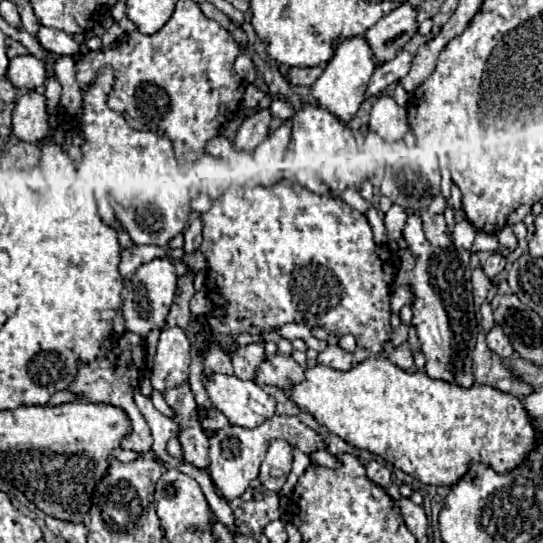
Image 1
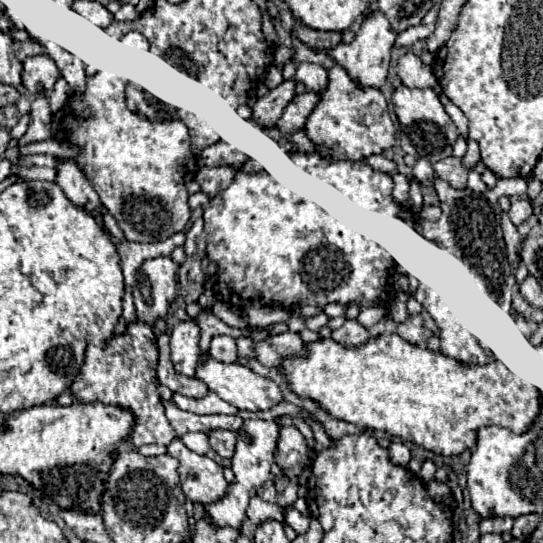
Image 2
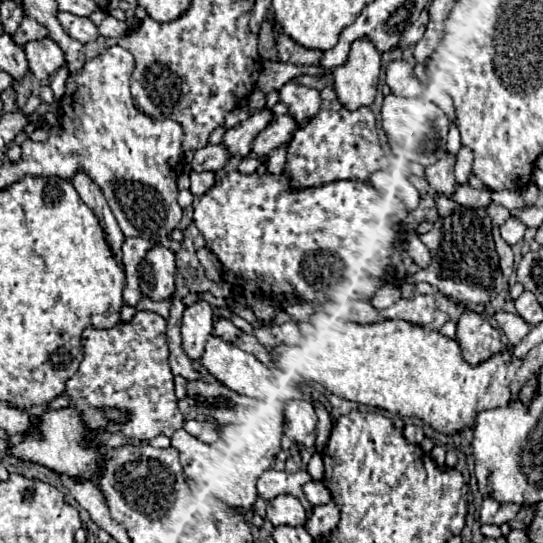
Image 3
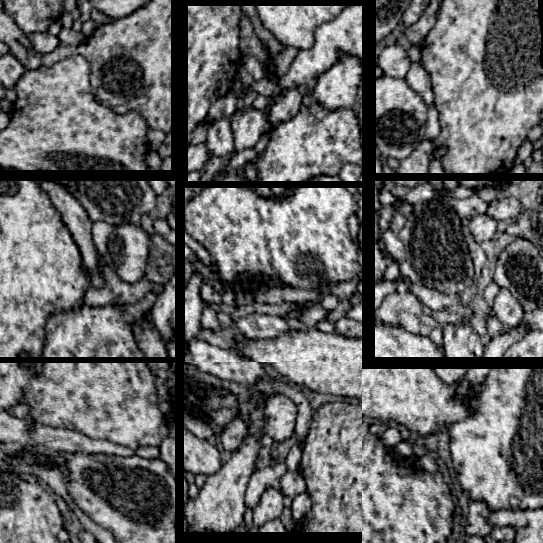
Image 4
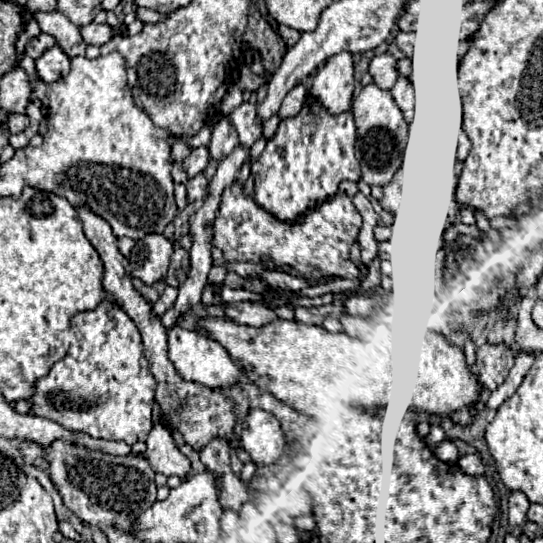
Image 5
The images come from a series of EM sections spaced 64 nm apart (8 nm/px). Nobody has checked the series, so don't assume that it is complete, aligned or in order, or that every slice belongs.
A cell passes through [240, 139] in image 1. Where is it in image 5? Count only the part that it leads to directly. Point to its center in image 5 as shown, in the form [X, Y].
[224, 139]

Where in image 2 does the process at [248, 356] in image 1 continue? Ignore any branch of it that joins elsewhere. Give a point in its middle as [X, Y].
[246, 345]

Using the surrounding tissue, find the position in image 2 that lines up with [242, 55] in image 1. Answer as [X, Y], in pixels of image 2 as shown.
[267, 19]

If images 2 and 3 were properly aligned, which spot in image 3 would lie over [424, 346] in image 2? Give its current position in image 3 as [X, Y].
[436, 327]

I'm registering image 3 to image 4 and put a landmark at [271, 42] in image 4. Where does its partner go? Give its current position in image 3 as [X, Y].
[292, 50]

